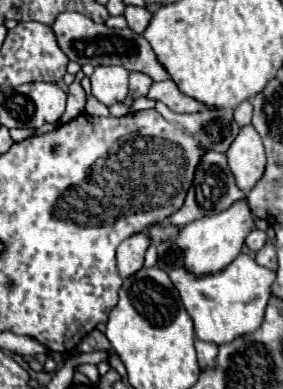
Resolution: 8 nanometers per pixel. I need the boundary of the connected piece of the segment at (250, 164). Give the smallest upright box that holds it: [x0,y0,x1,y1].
[226,126,266,192]

